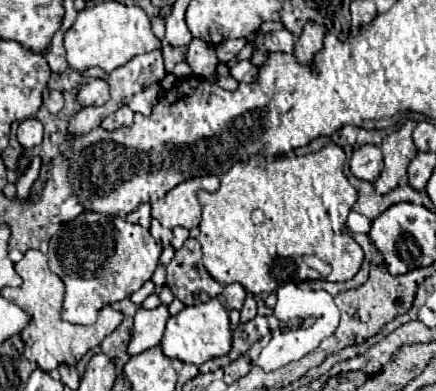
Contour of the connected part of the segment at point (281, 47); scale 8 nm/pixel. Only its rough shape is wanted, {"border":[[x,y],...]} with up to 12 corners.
{"border":[[286,29],[264,37],[268,51],[292,53],[294,35]]}

